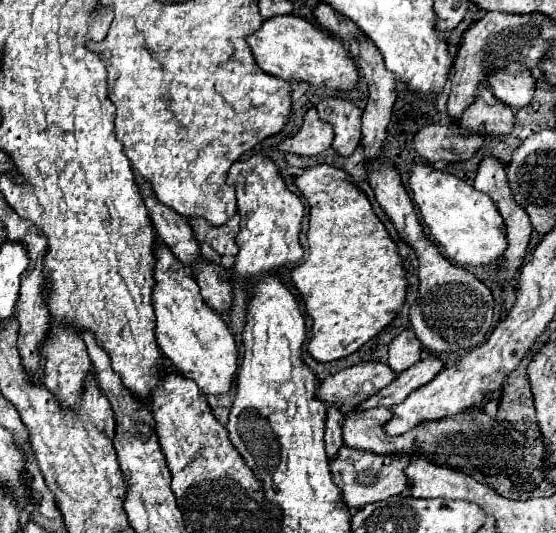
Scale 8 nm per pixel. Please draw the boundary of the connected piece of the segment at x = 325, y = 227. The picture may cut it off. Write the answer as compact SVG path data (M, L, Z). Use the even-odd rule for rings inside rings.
M319 163L305 169L305 173L295 179L295 185L309 201L309 257L303 261L303 265L297 265L291 271L291 281L299 289L313 319L313 337L307 351L317 361L327 363L355 353L393 323L407 299L407 275L397 243L389 237L385 225L375 215L367 195L347 177L347 171Z

